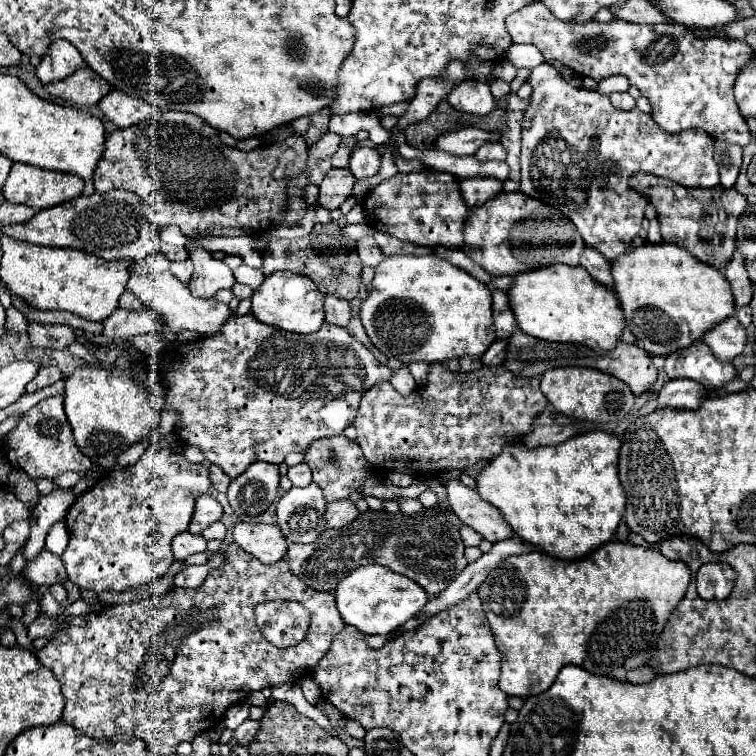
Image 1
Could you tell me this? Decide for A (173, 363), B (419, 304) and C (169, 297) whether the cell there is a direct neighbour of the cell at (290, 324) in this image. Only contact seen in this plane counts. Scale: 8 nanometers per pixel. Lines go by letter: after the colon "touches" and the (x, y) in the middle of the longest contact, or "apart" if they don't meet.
A: touches (282, 329)
B: apart
C: apart

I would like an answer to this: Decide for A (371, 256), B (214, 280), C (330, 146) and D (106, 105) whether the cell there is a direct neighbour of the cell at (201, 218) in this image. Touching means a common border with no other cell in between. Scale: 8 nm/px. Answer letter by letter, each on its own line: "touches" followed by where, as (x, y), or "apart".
A: apart
B: apart
C: touches (307, 157)
D: touches (139, 122)

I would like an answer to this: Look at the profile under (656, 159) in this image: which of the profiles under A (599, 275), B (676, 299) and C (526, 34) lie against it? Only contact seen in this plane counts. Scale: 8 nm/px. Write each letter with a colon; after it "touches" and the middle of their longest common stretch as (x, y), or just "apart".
A: touches (599, 252)
B: touches (622, 254)
C: touches (681, 130)

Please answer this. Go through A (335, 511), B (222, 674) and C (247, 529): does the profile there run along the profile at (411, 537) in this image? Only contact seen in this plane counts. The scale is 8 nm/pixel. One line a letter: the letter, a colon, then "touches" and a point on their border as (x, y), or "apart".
A: touches (343, 526)
B: touches (304, 581)
C: touches (286, 549)

